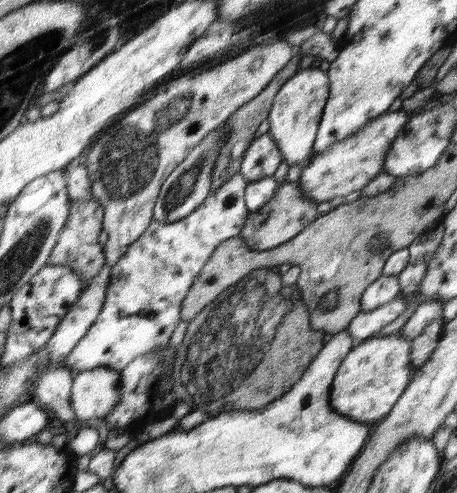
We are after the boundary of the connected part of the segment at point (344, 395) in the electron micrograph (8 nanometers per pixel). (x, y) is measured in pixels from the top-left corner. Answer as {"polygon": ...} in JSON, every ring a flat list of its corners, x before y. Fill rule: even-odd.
{"polygon":[[399,333,386,335,384,337,370,337,365,341,356,343,348,352,348,355,342,360,341,367,338,368,337,376,334,377,329,391,329,402,331,407,338,414,360,424,372,423,384,417,389,416,392,411,392,405,396,404,402,393,409,385,412,379,412,369,410,369,410,340,402,337]]}

